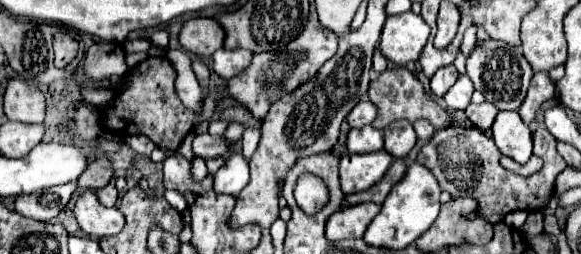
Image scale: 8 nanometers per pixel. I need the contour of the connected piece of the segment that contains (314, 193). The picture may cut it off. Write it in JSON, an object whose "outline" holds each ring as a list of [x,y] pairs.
{"outline":[[[310,173],[300,177],[300,181],[294,189],[294,195],[304,213],[316,213],[328,201],[328,189],[326,189],[324,181]]]}

